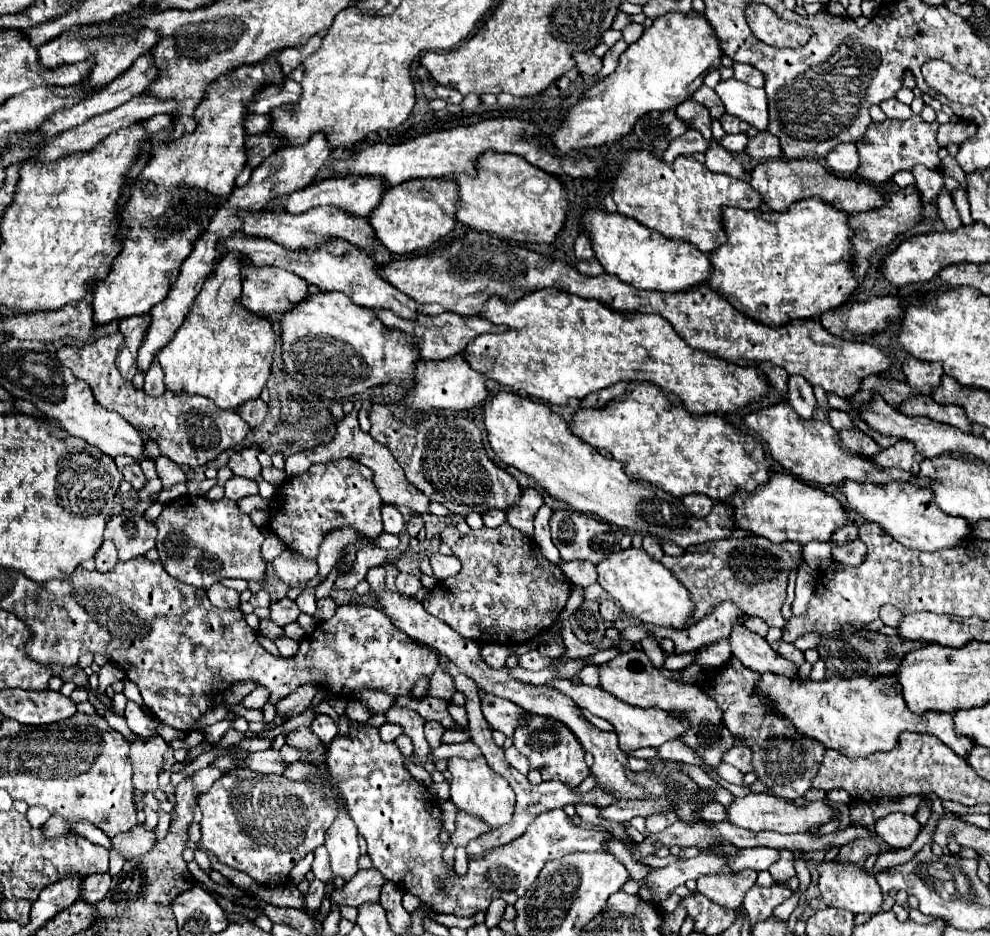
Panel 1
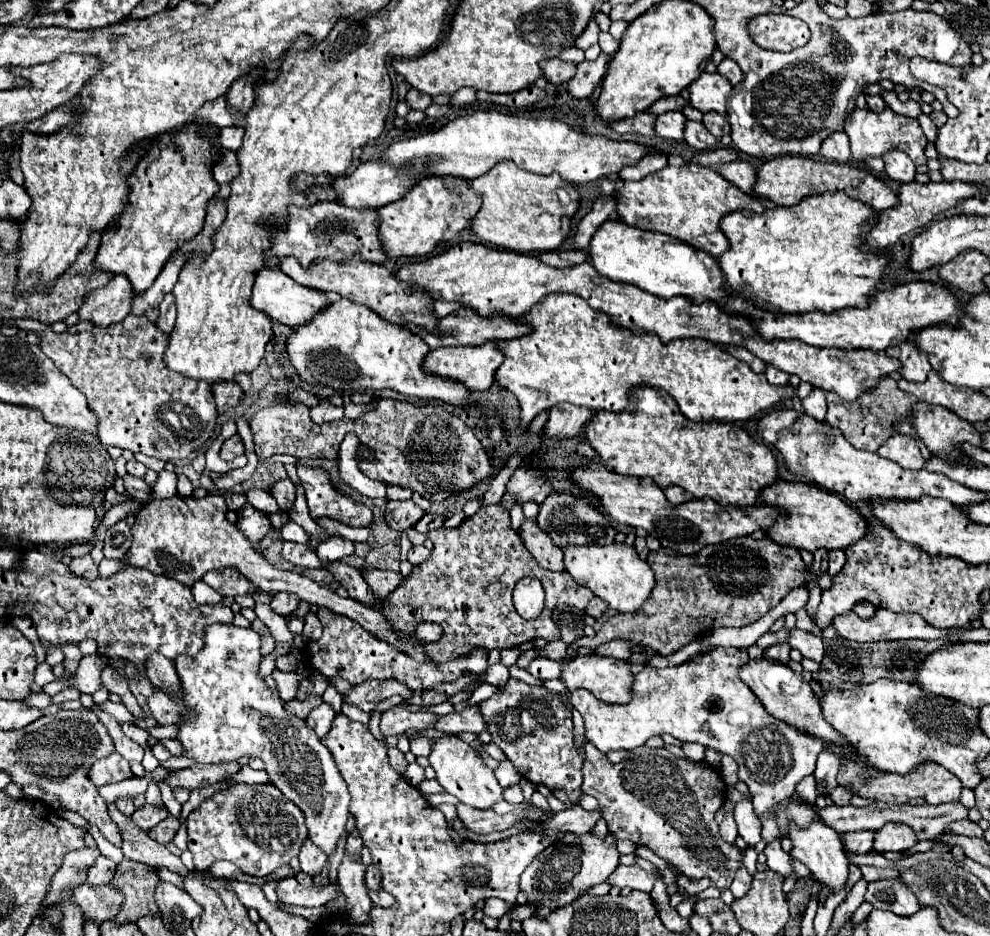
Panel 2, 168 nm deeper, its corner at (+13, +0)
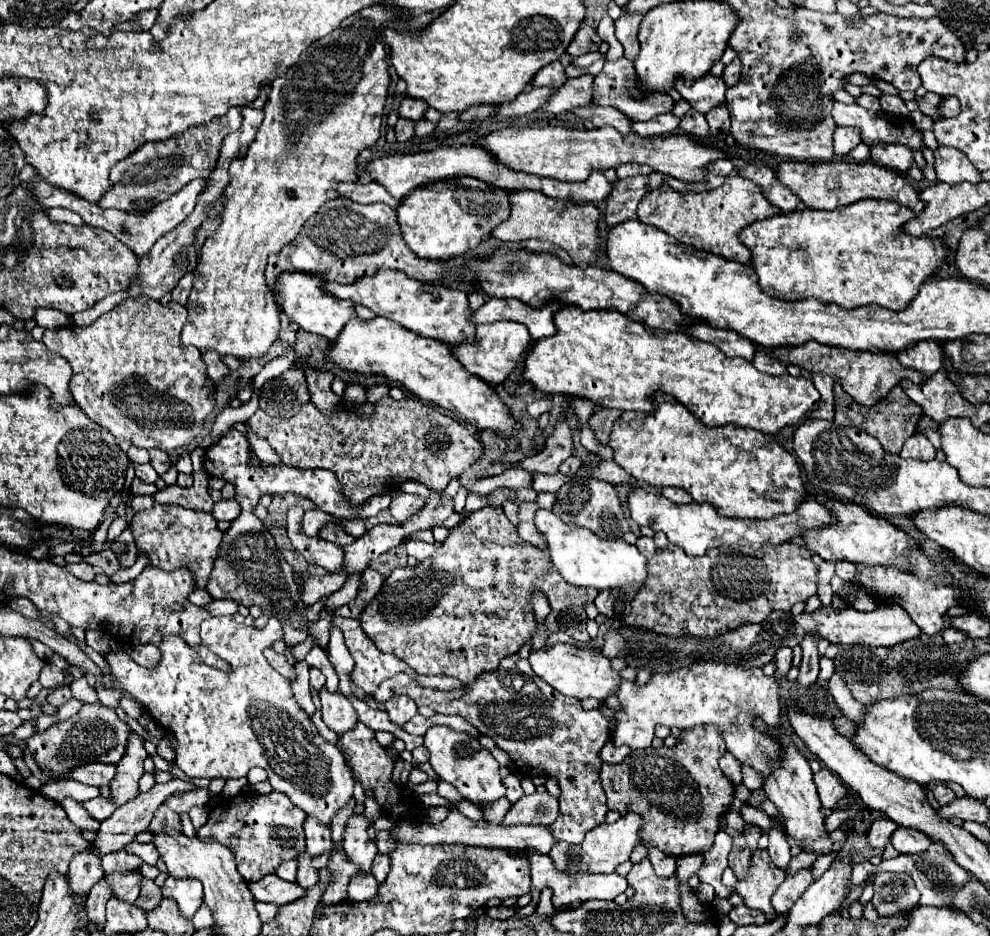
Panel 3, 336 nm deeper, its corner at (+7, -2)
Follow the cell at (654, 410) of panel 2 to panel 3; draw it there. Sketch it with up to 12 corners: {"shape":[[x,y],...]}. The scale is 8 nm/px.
{"shape":[[679,401],[623,413],[637,481],[723,517],[793,513],[807,491],[771,435],[707,427]]}

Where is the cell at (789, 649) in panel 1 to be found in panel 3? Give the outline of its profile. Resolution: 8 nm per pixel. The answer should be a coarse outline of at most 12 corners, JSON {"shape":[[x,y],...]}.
{"shape":[[781,647],[775,653],[777,677],[791,669],[791,649]]}

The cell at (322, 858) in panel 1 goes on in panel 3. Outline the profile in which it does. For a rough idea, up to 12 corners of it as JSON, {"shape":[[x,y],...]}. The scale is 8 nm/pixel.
{"shape":[[315,817],[303,823],[307,851],[331,849],[331,829]]}

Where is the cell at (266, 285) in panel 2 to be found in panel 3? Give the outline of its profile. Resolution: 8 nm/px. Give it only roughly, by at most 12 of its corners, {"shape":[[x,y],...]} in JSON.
{"shape":[[283,273],[281,307],[303,331],[333,341],[355,305],[317,275]]}

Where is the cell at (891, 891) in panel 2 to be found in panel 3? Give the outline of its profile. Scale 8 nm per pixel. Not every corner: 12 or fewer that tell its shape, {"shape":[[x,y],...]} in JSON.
{"shape":[[879,873],[873,903],[881,917],[919,905],[913,879]]}

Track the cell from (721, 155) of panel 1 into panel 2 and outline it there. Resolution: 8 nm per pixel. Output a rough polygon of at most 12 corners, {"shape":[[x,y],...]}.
{"shape":[[747,161],[713,167],[741,191],[751,193],[755,169]]}

